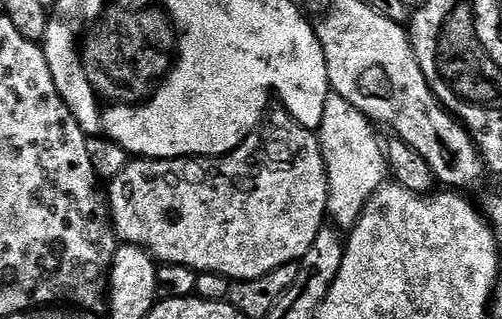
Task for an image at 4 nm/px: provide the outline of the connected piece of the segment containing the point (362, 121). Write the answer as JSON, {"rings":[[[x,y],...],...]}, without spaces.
{"rings":[[[334,94],[328,95],[317,129],[319,148],[323,151],[323,165],[327,168],[330,211],[335,211],[341,219],[348,222],[356,219],[357,213],[367,203],[371,193],[381,184],[378,174],[371,172],[375,168],[371,159],[379,148],[374,130],[376,131],[372,121],[359,113],[349,102],[345,102],[345,98]]]}

